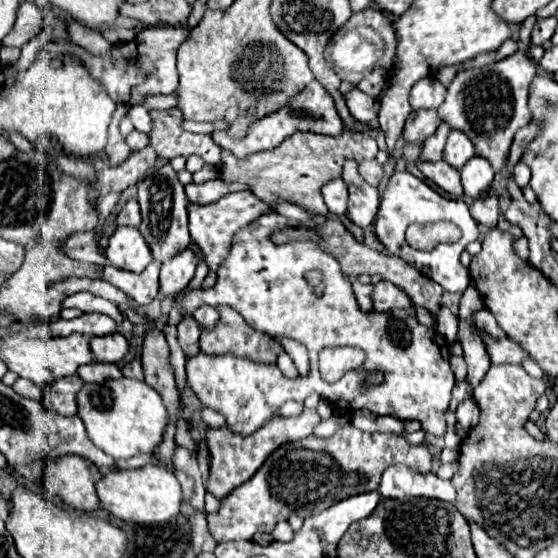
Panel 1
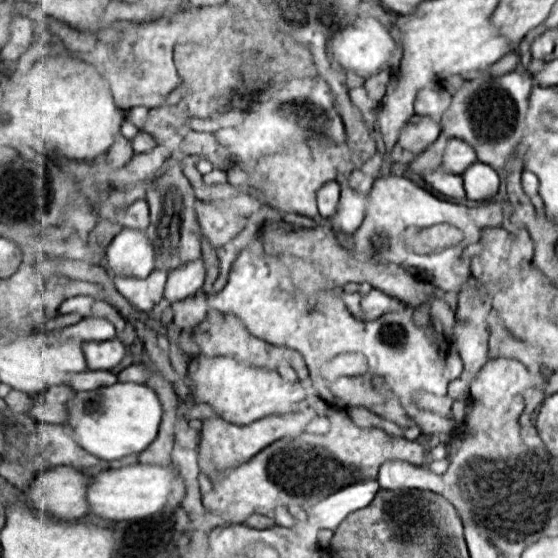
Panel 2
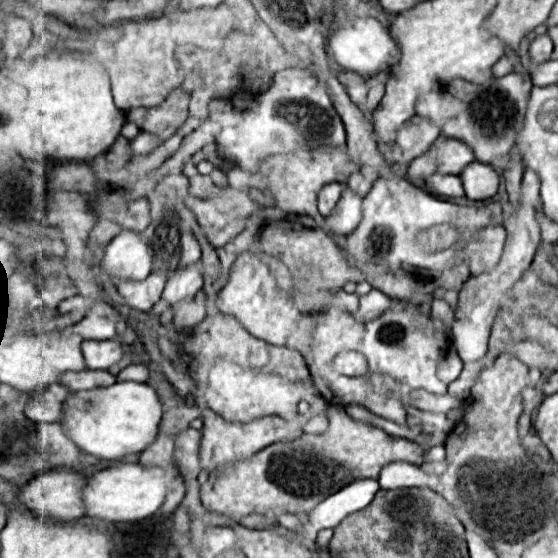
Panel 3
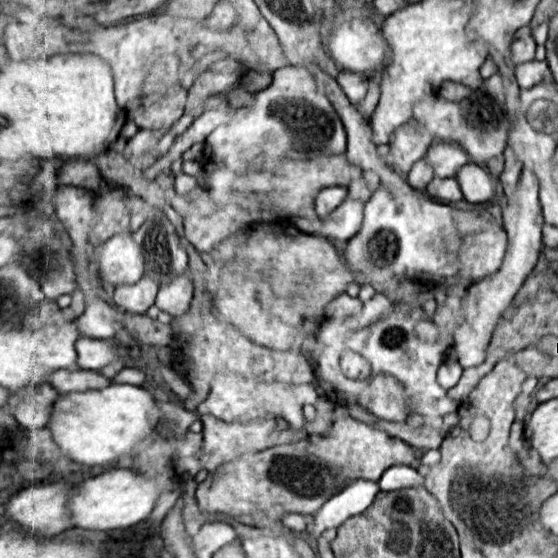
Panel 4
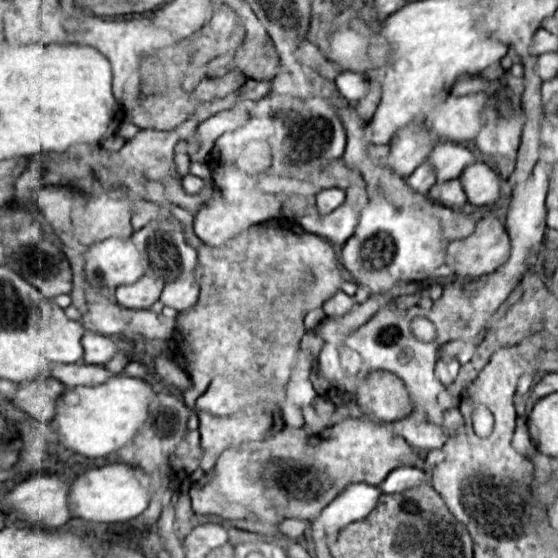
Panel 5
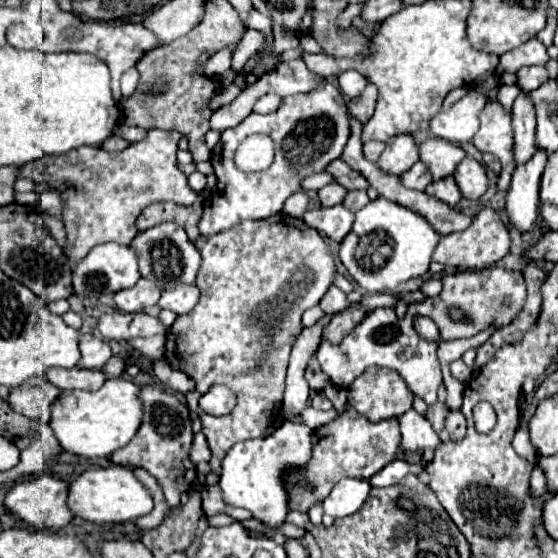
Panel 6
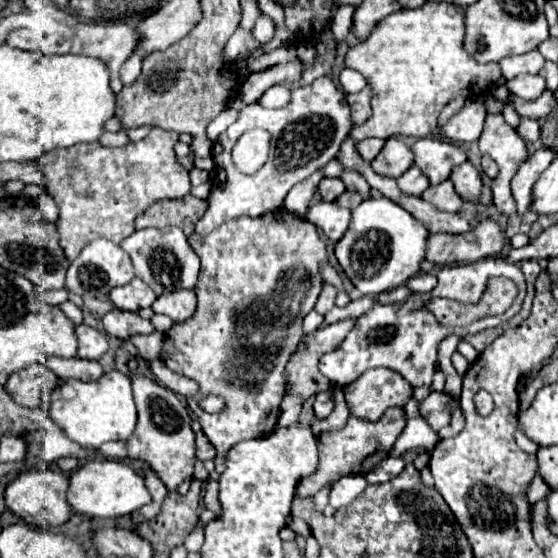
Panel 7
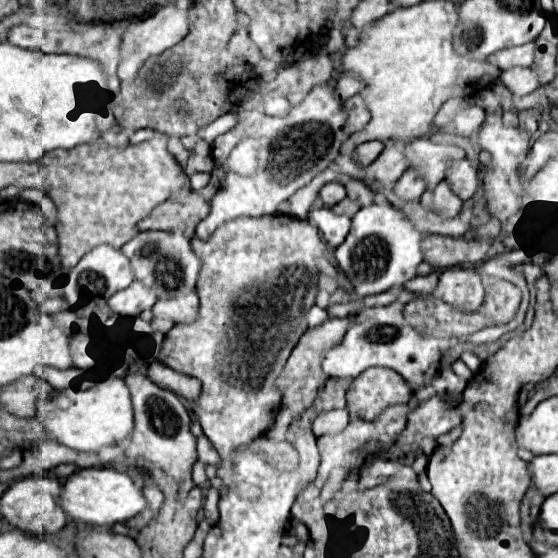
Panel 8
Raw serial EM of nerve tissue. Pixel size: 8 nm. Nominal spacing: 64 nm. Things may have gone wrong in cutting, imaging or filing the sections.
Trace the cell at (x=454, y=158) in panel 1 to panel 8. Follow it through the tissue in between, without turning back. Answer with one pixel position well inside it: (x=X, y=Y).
(x=428, y=160)

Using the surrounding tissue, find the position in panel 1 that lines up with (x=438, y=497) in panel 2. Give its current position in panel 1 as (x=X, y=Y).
(x=445, y=504)

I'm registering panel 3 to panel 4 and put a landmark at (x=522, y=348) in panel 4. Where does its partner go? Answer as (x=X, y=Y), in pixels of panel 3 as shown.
(x=523, y=340)

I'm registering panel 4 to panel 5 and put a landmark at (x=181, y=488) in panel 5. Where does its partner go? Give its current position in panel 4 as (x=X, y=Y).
(x=186, y=489)

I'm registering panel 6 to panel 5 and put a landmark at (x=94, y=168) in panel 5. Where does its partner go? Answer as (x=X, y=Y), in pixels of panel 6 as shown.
(x=97, y=171)

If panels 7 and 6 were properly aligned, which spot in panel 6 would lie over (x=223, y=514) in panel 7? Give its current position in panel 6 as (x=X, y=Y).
(x=222, y=521)

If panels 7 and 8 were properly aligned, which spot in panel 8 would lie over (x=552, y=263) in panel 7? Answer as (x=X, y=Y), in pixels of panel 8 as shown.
(x=554, y=266)

